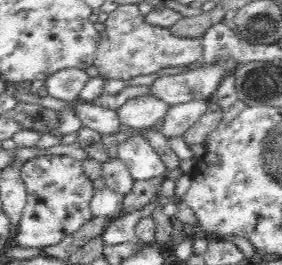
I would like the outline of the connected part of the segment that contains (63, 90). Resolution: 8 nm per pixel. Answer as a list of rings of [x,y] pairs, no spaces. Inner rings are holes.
[[[66,68],[51,73],[41,84],[46,85],[50,97],[71,102],[78,99],[78,94],[88,79],[90,77],[85,70]]]

